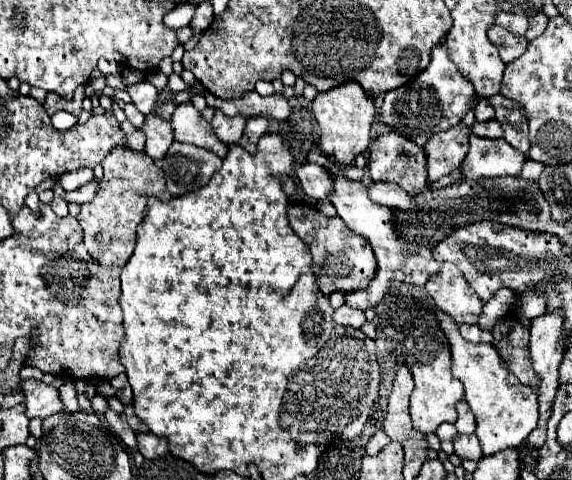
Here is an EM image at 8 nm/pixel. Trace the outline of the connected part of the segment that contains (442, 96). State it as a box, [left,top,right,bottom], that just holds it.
[380,44,476,146]

